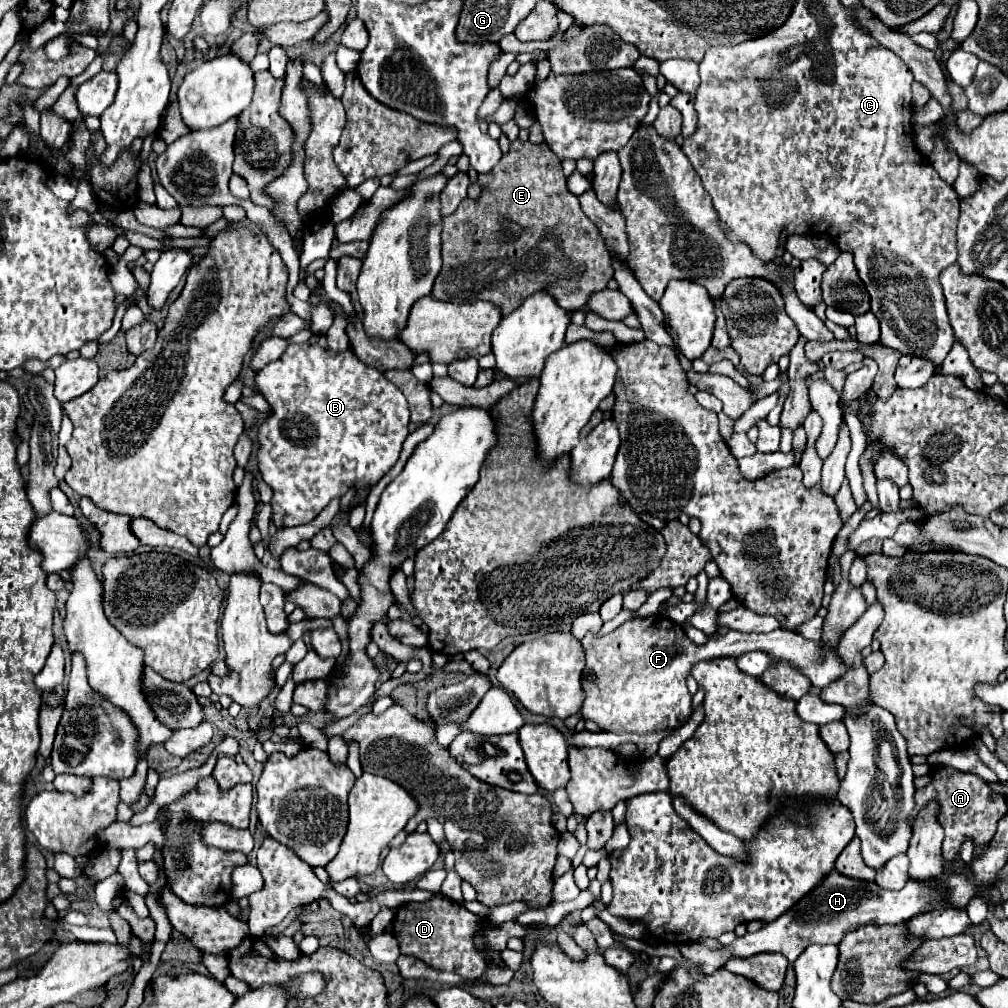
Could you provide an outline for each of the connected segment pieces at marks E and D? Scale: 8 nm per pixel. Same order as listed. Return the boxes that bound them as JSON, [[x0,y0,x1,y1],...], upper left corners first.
[[432,141,612,315],[394,897,486,979]]

